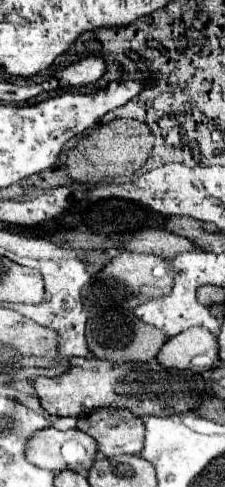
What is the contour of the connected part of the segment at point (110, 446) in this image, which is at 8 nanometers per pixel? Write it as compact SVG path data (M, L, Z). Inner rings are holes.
M95 408L77 418L77 428L95 438L103 456L139 454L143 450L145 426L139 416L123 408Z

